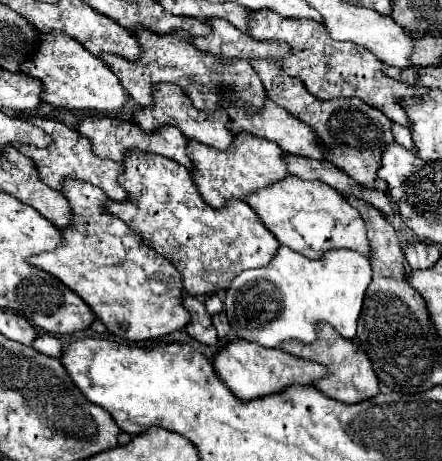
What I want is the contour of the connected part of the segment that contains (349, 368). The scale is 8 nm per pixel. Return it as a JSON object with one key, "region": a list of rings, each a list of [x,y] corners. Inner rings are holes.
{"region":[[[320,325],[318,329],[320,329],[318,341],[314,341],[310,345],[302,345],[300,341],[288,341],[286,345],[282,345],[282,349],[294,357],[300,357],[306,361],[316,361],[330,369],[330,375],[326,375],[318,383],[314,383],[316,389],[320,389],[330,399],[336,399],[342,403],[360,403],[360,401],[376,397],[380,393],[380,389],[378,389],[380,379],[376,377],[366,353],[362,353],[362,349],[358,345],[354,345],[354,341],[344,339],[340,333],[336,333],[334,327]]]}

